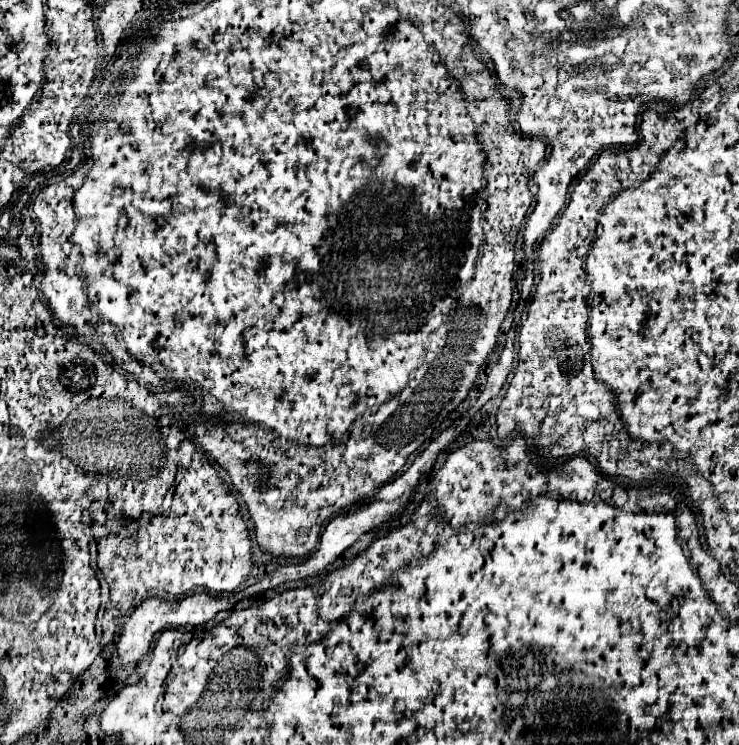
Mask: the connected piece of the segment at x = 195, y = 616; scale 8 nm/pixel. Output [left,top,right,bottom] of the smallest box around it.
[118,593,222,665]

